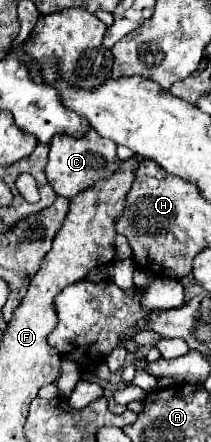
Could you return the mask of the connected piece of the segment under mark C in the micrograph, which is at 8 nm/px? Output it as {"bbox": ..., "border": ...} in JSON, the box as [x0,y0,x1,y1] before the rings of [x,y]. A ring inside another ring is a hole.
{"bbox":[45,129,119,199],"border":[[[93,129],[83,139],[75,139],[65,133],[55,135],[49,143],[49,157],[47,157],[47,165],[45,165],[47,179],[53,185],[55,193],[59,193],[67,199],[73,199],[77,193],[85,191],[95,181],[107,179],[117,169],[117,163],[119,163],[115,147],[117,145],[113,141],[99,137]]]}

